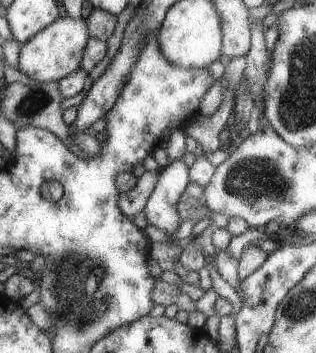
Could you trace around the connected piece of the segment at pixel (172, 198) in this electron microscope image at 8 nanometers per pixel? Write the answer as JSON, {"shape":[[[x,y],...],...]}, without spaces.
{"shape":[[[176,158],[160,172],[158,183],[144,207],[150,225],[158,227],[168,235],[174,235],[181,223],[178,201],[188,181],[189,167],[180,158]]]}

